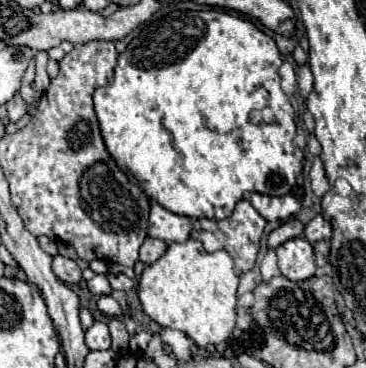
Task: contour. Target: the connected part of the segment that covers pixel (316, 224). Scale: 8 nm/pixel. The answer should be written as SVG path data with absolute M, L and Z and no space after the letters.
M316 215L316 217L306 225L304 237L306 237L310 243L322 241L322 239L330 239L330 237L332 237L332 225L330 225L330 221L326 221L322 215Z

